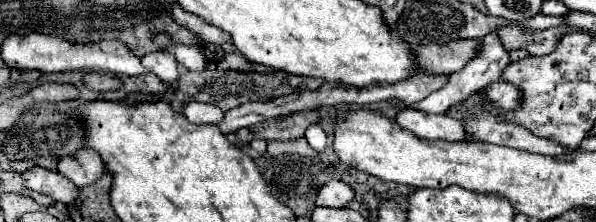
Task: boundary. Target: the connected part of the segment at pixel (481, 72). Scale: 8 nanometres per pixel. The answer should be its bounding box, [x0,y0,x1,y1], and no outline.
[408,33,510,115]

